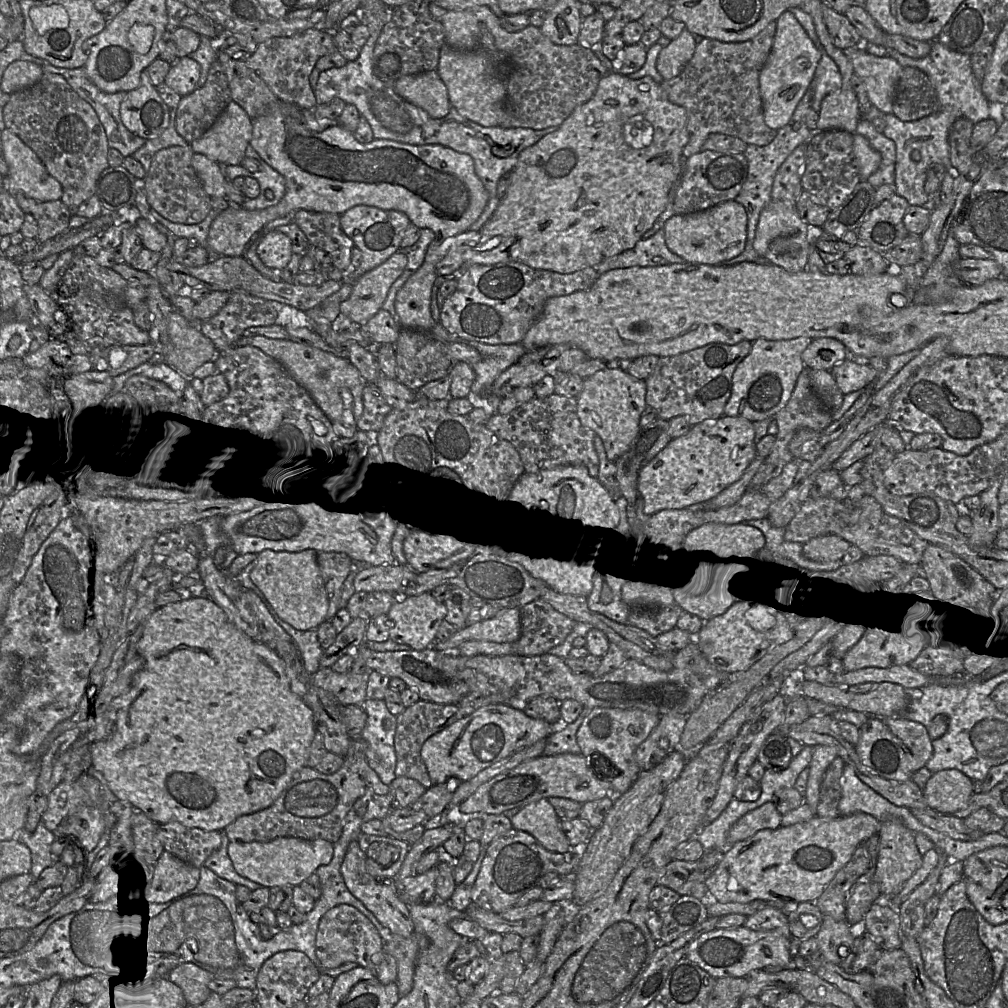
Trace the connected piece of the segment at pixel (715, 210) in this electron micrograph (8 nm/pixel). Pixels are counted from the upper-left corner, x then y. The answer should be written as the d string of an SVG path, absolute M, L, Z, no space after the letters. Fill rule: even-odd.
M728 200L702 211L674 214L663 225L667 247L685 262L720 265L741 254L745 248L747 214L736 200Z

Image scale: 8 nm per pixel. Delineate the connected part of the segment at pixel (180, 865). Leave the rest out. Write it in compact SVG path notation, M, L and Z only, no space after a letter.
M164 850L157 860L148 886L142 890L143 904L164 904L194 889L199 868Z

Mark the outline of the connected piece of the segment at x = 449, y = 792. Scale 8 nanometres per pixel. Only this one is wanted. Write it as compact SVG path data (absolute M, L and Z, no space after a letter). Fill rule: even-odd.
M456 776L449 777L443 783L433 784L412 805L415 810L424 811L428 817L439 815L449 807L453 793L461 783Z

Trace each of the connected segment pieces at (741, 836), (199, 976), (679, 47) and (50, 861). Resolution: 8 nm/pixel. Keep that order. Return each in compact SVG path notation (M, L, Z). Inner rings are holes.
M772 801L747 812L739 818L727 834L729 848L736 842L745 840L762 829L777 829L781 826L782 815Z
M180 965L168 974L168 980L178 986L188 1006L200 1005L210 995L208 984L214 975L195 965Z
M685 28L661 49L656 60L656 69L663 80L671 80L680 74L691 59L695 47L694 36Z
M42 820L33 832L23 828L16 838L27 846L31 852L31 869L29 873L34 880L45 868L52 866L57 860L51 853L51 845L57 837L45 827Z

